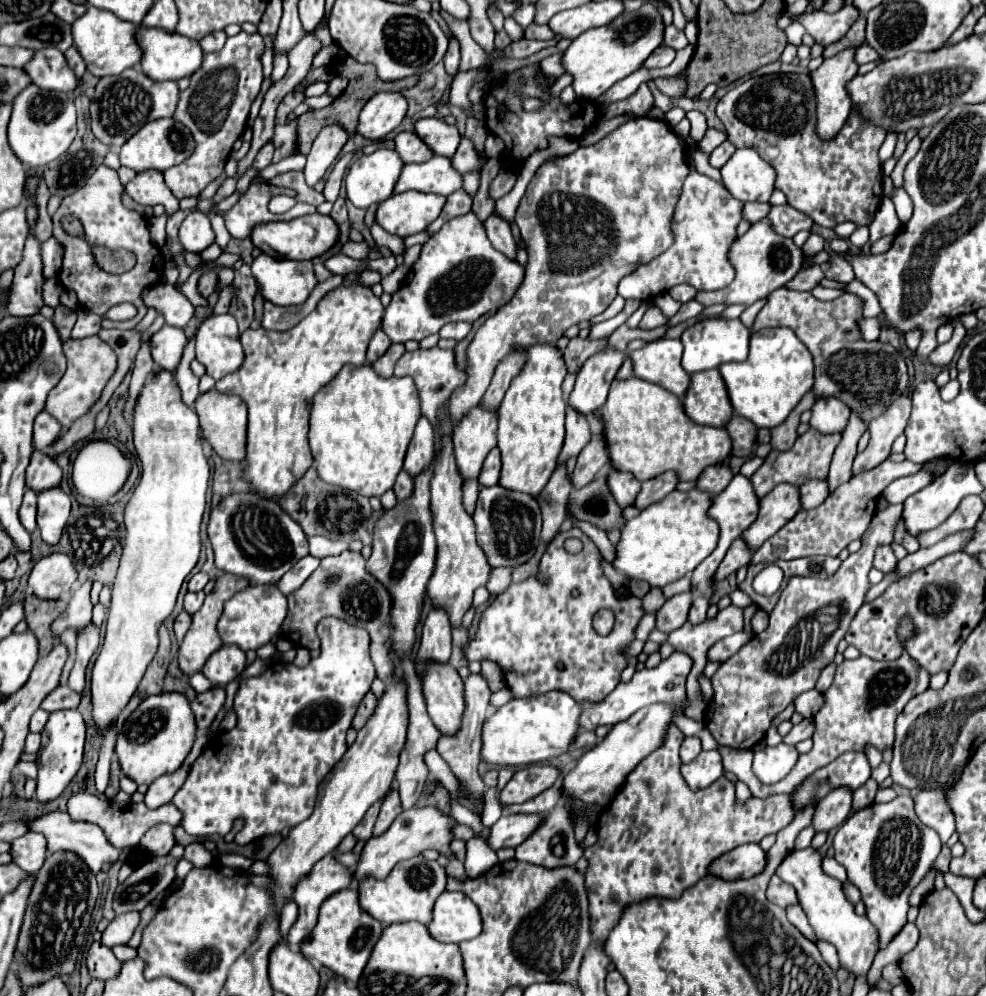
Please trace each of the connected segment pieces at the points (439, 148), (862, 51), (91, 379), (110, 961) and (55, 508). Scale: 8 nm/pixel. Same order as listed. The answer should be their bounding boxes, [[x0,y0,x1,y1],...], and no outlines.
[[416,118,460,158],[854,44,878,64],[44,336,118,430],[86,942,122,980],[38,488,70,544]]

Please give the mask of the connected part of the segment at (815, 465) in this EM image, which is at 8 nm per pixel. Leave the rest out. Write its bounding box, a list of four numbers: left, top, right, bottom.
[750,428,842,498]

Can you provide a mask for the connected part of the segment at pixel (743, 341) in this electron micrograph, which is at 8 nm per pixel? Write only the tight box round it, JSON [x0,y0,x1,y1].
[680,318,750,374]

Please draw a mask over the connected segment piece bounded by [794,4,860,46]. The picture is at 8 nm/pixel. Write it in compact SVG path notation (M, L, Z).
M846 4L844 8L840 8L840 12L834 14L826 14L820 10L804 12L800 16L794 16L794 22L802 24L806 32L816 40L816 44L828 46L832 42L838 42L850 30L858 16L860 12L852 4Z

